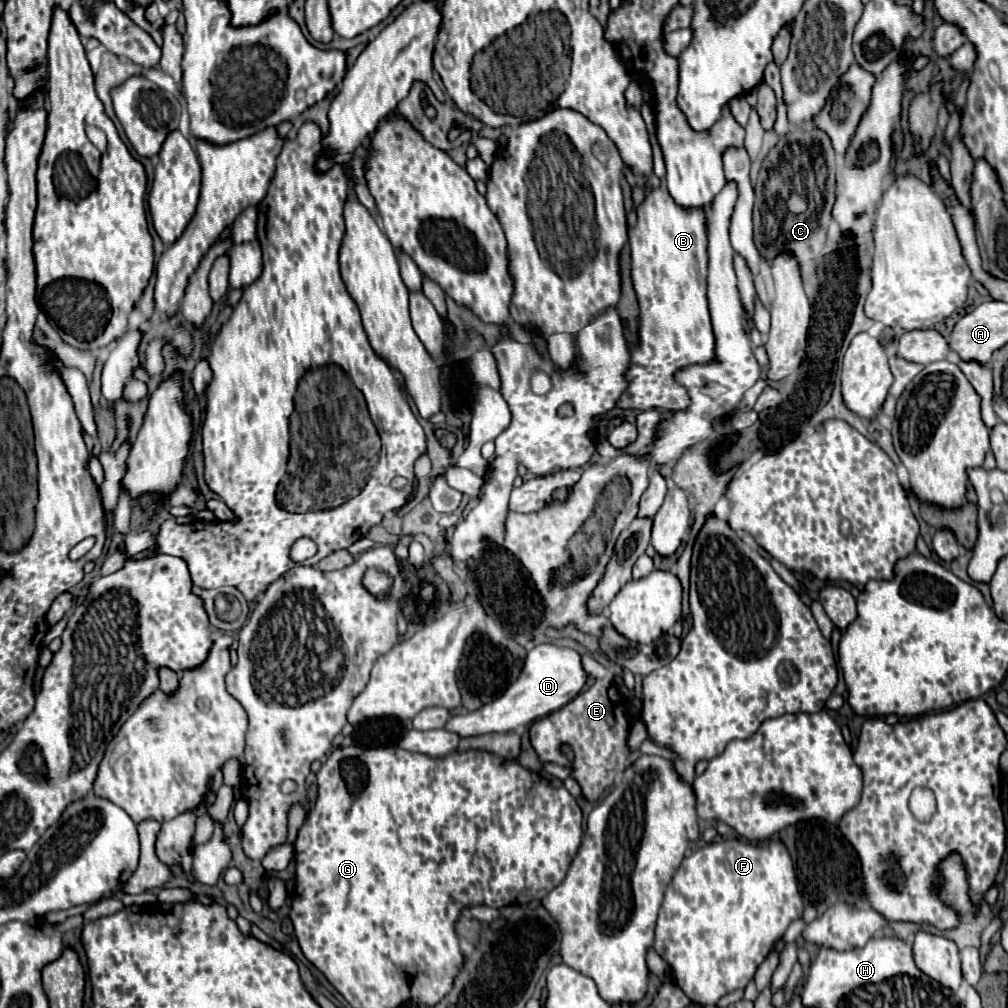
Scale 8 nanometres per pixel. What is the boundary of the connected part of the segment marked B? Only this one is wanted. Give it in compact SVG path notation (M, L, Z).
M664 187L652 189L644 203L638 205L638 223L628 229L628 243L632 253L632 283L640 307L638 341L630 347L630 365L624 373L628 387L620 395L616 407L620 409L660 409L684 411L690 407L690 395L684 385L676 381L676 373L690 365L708 365L716 361L716 337L712 331L708 299L706 299L706 231L698 211L682 211Z

